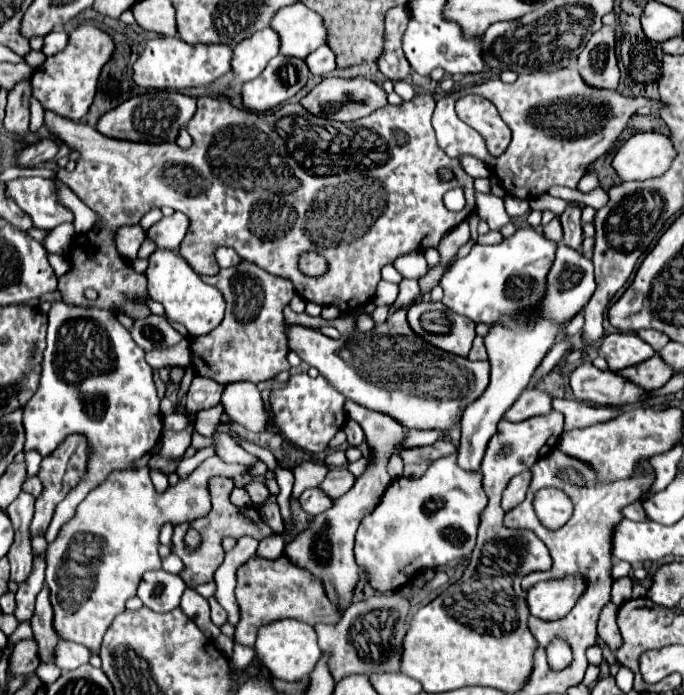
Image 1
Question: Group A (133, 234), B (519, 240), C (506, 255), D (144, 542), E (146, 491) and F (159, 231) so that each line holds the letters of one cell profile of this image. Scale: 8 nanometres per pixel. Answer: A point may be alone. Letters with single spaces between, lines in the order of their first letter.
A
B C
D E
F

